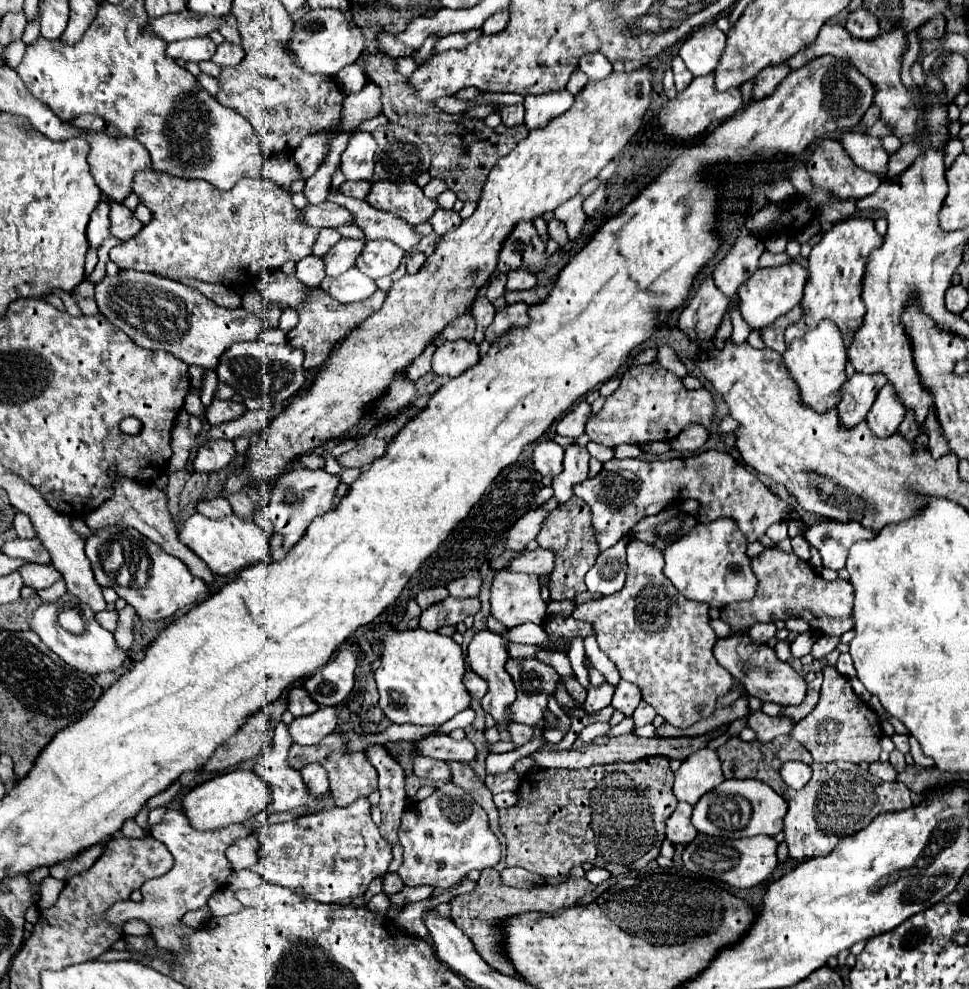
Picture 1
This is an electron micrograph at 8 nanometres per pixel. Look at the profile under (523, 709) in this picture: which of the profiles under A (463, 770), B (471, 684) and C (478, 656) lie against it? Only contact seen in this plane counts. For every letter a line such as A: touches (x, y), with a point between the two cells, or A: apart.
A: apart
B: apart
C: touches (513, 685)

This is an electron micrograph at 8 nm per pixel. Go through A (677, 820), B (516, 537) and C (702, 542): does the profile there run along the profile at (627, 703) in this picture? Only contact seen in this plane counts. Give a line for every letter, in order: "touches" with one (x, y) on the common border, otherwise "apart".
A: apart
B: apart
C: apart

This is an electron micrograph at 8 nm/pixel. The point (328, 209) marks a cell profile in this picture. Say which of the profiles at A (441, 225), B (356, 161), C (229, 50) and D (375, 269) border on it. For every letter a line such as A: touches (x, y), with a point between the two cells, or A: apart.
A: apart
B: apart
C: apart
D: apart

